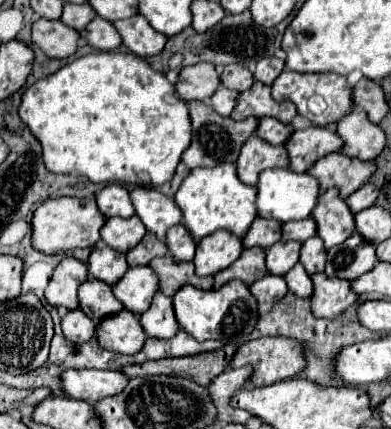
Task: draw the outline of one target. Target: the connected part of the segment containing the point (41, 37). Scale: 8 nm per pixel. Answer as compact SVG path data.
M38 19L32 25L32 43L52 59L66 59L76 51L78 33L62 21Z

